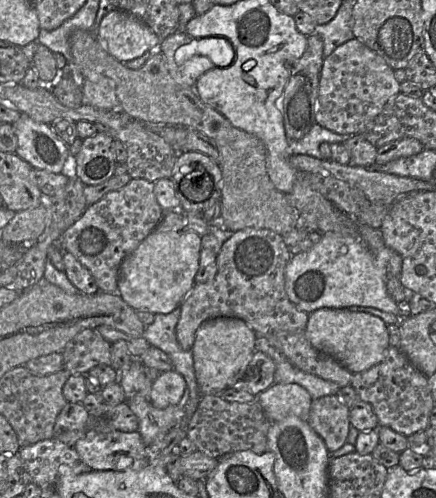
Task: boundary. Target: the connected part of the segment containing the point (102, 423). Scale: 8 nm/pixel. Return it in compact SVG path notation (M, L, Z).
M102 403L88 413L87 430L98 433L138 431L138 418L127 403Z

